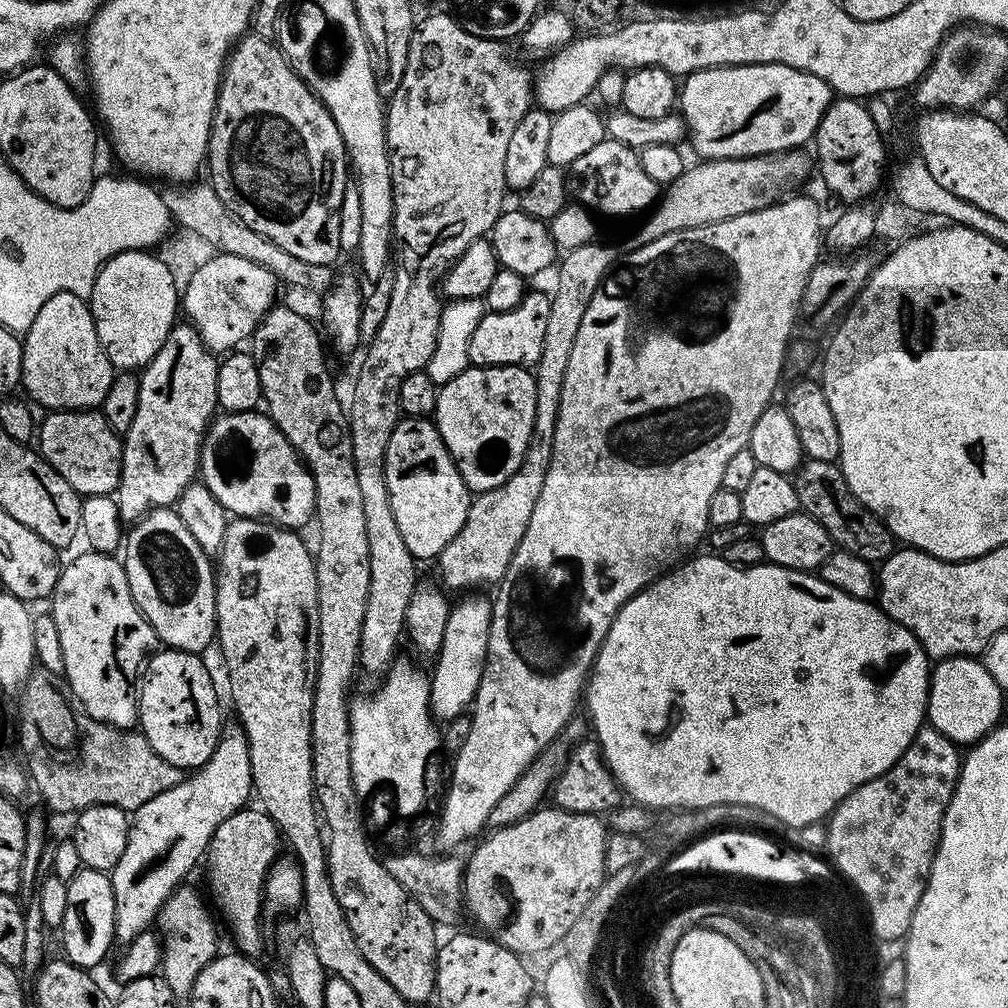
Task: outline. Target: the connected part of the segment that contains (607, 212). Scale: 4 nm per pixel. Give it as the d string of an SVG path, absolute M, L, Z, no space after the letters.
M605 138L602 142L598 142L598 146L593 146L587 154L582 154L582 158L576 160L574 171L580 179L579 203L601 217L632 216L635 212L644 214L657 203L658 185L654 182L654 178L650 178L650 174L646 174L646 170L642 170L639 151L620 141Z

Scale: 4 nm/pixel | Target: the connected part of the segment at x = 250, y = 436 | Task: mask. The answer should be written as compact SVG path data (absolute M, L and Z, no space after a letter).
M263 411L224 412L204 434L198 476L226 512L236 518L271 522L300 530L313 519L314 478L300 455Z

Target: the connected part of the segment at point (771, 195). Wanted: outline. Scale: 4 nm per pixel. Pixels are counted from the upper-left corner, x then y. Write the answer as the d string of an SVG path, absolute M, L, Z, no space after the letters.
M789 150L772 152L769 156L743 156L733 160L701 159L696 162L700 164L693 168L692 165L685 167L684 173L663 189L658 203L641 219L645 220L637 232L624 232L613 240L597 238L586 246L578 246L578 250L567 253L559 261L560 277L556 280L556 292L551 293L552 313L546 326L546 342L542 342L542 358L538 358L534 366L536 401L528 449L518 470L514 470L514 474L510 474L502 486L494 486L494 490L481 492L473 499L466 514L466 522L462 522L462 530L458 530L450 546L440 552L438 580L445 589L480 590L483 584L496 586L504 579L510 558L514 558L514 550L518 550L518 542L522 542L522 534L526 534L526 525L534 515L534 505L542 495L546 470L550 470L562 382L566 378L566 366L570 366L570 350L574 350L578 326L582 326L590 298L594 298L604 277L612 271L617 261L624 253L654 242L654 238L662 238L662 234L705 228L714 222L726 222L738 214L750 214L754 210L768 208L785 194L799 189L796 187L811 172L813 175L814 160L809 153L808 156L804 150Z

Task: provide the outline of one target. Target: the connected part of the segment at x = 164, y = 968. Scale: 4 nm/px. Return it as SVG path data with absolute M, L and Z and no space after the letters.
M181 886L176 893L160 908L155 927L162 941L159 975L164 977L166 986L170 986L173 996L191 997L192 987L198 974L211 960L216 959L216 924L204 905L204 900L189 886Z

